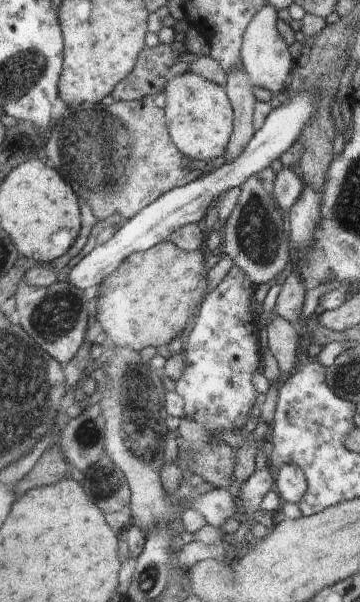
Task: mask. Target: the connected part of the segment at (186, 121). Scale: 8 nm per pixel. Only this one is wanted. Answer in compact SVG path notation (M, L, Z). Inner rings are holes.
M193 72L171 75L164 88L167 128L170 139L182 151L184 156L193 160L205 158L221 158L231 130L233 128L233 112L227 100L227 94L221 86L209 81L206 77Z

